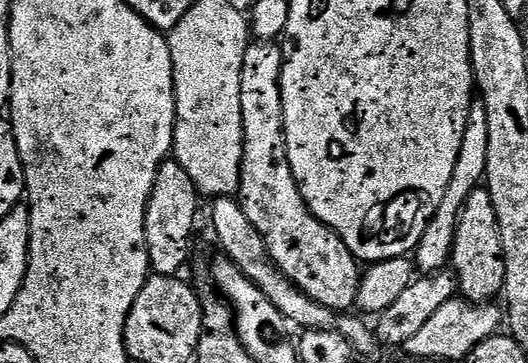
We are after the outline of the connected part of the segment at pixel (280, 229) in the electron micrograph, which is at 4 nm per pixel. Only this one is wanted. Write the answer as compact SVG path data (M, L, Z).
M251 42L246 47L240 78L242 173L237 195L244 214L248 214L248 222L264 238L274 265L309 300L342 314L355 307L360 264L346 243L310 213L290 169L284 134L282 61L282 50L277 43Z

